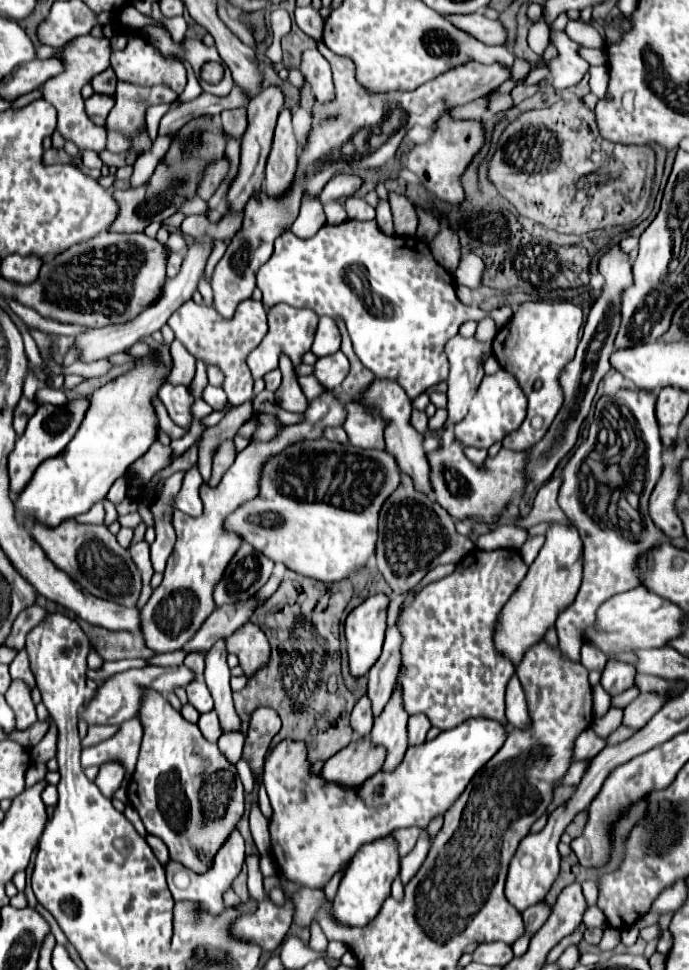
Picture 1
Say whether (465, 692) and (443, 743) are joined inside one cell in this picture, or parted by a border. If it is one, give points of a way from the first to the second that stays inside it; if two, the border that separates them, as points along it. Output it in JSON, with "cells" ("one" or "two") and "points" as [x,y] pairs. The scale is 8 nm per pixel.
{"cells":"two","points":[[442,732],[450,731],[457,727],[457,725],[464,723],[467,719],[475,717],[488,717],[507,725]]}

